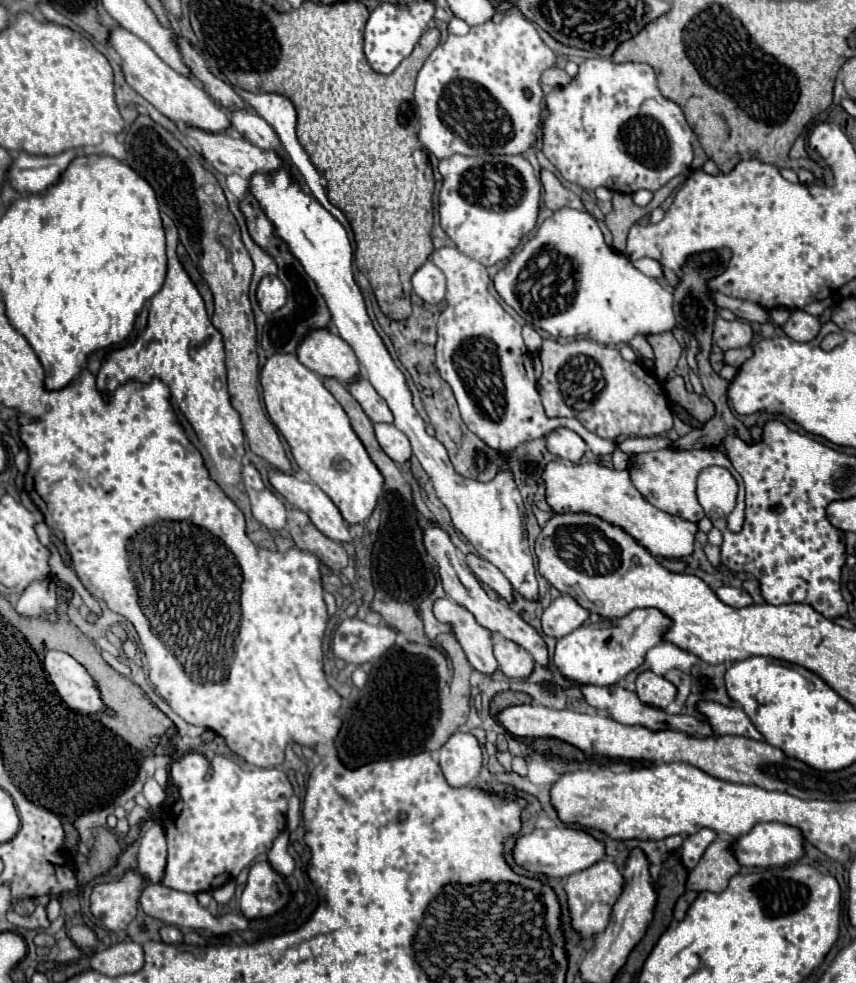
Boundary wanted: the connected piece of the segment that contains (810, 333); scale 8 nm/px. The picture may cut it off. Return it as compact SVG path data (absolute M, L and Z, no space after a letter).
M792 311L788 323L784 323L782 329L790 339L806 343L806 341L812 341L818 335L820 319L814 317L814 315L808 315L804 311Z

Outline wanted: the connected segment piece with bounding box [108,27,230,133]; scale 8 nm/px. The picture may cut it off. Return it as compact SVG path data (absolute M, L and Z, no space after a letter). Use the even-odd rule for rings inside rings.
M124 27L110 29L108 45L122 57L122 73L124 73L126 83L136 93L140 93L146 101L150 101L162 115L166 115L172 121L190 123L194 127L200 127L200 129L212 131L212 133L218 133L218 131L224 131L226 127L230 127L228 113L220 105L216 105L212 101L212 97L208 97L208 93L204 93L204 89L198 83L176 73L170 65L166 65L152 51L152 47L146 41L136 37L132 31L128 31Z

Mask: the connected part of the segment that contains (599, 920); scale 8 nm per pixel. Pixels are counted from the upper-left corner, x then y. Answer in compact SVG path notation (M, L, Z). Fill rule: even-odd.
M598 861L592 867L570 875L564 883L564 891L568 897L568 913L570 913L570 927L582 937L588 939L592 935L602 933L608 927L610 911L620 897L624 887L624 877L612 861Z

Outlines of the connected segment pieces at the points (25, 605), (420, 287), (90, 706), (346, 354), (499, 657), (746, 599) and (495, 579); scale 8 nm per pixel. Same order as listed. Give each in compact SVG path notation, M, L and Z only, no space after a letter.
M46 577L40 581L32 581L28 589L16 601L16 611L24 617L40 617L46 615L50 621L56 619L56 579Z
M428 259L412 277L414 293L420 295L426 303L436 305L446 295L446 279L444 273Z
M46 651L44 669L70 709L80 713L100 711L100 691L96 689L88 671L74 657L62 651Z
M312 329L298 345L296 357L320 377L334 377L342 383L350 383L360 375L360 365L352 347L330 329Z
M504 637L494 641L494 657L498 661L500 671L506 677L520 677L520 679L524 679L534 669L532 655L526 649L522 649L520 645L516 645L514 641L508 641Z
M720 587L718 591L718 597L730 605L730 607L746 607L746 605L752 605L752 597L744 591L744 589L736 589L736 587Z
M466 553L464 555L464 563L472 569L472 573L486 585L490 585L504 601L512 601L512 585L510 581L486 559L474 555L474 553Z

